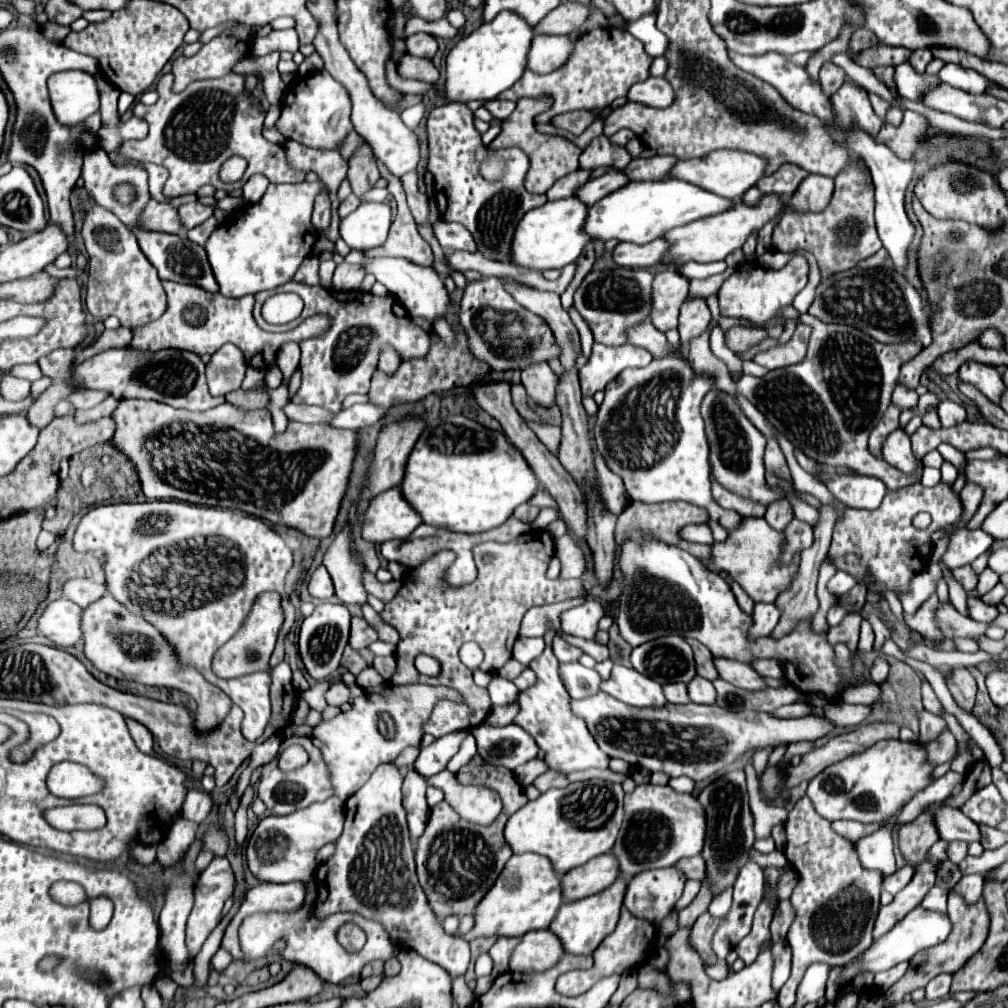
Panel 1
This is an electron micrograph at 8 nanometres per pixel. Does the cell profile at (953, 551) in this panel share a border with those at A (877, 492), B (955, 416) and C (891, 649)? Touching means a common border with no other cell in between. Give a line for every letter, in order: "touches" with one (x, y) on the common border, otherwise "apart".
A: apart
B: apart
C: apart

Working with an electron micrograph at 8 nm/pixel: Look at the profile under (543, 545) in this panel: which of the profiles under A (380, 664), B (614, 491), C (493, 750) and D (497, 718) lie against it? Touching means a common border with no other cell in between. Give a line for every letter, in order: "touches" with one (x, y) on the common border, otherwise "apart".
A: touches (395, 669)
B: apart
C: touches (476, 725)
D: touches (487, 714)

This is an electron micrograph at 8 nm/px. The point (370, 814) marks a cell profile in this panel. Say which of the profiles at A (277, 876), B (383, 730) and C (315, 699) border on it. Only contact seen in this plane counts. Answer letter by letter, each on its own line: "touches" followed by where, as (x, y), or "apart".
A: touches (343, 824)
B: touches (368, 779)
C: apart

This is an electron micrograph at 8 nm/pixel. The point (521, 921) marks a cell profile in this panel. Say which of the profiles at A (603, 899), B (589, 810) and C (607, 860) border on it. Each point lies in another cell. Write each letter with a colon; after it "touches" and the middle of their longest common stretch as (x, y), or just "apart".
A: touches (556, 915)
B: touches (542, 855)
C: touches (562, 888)

